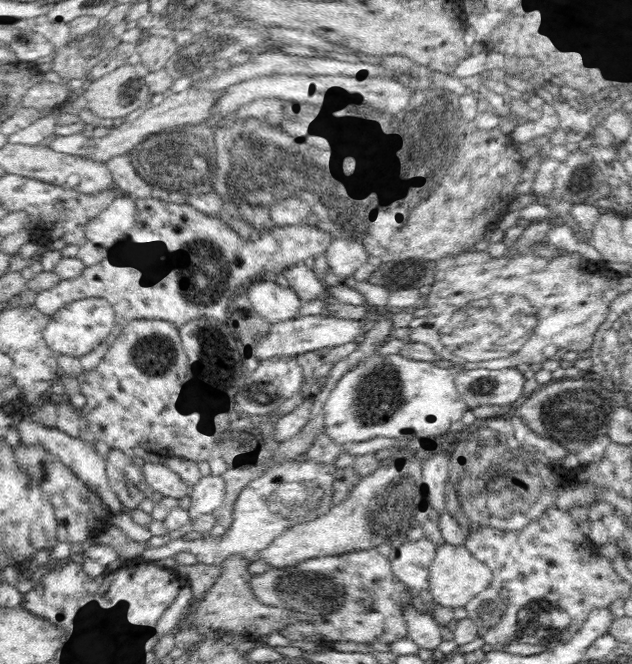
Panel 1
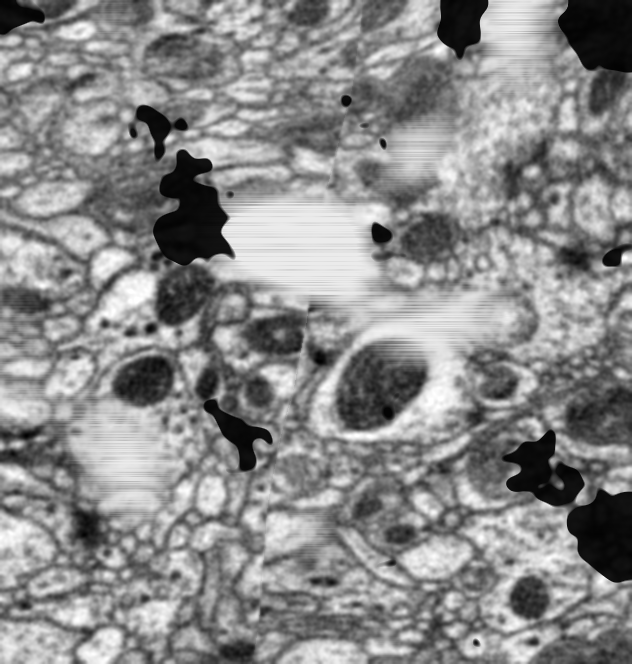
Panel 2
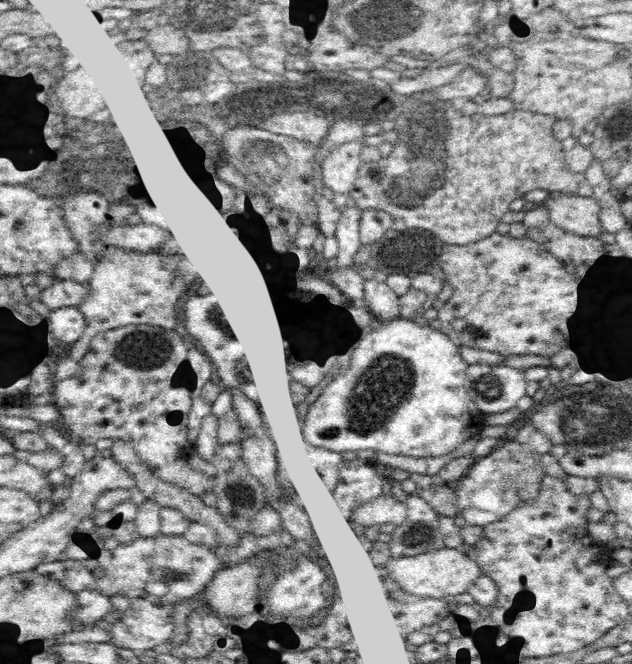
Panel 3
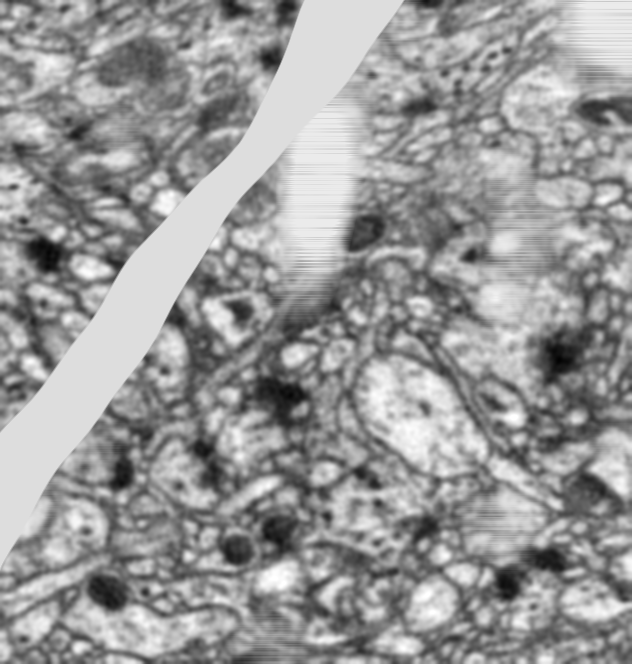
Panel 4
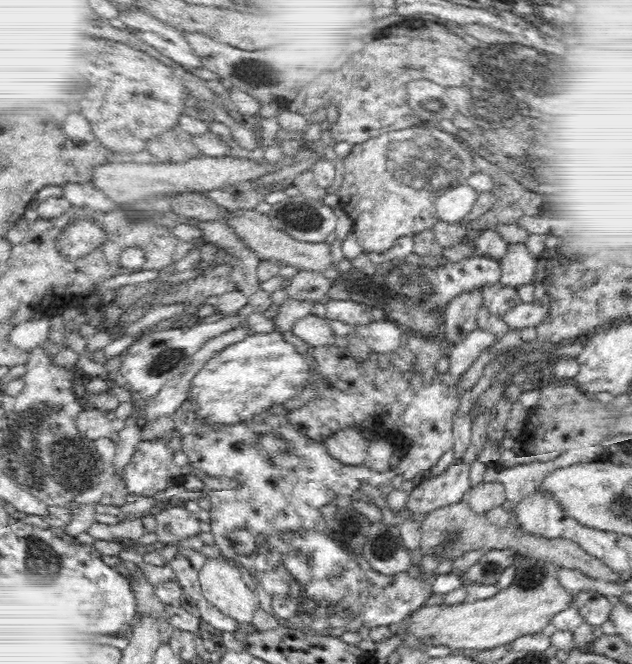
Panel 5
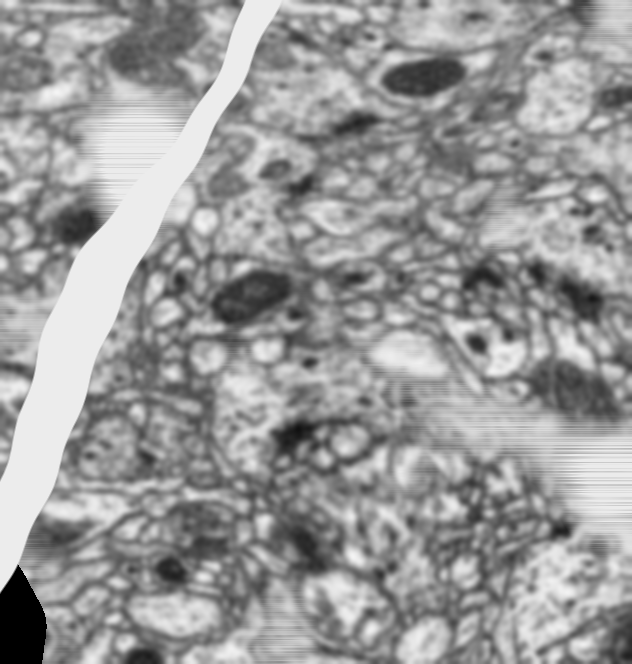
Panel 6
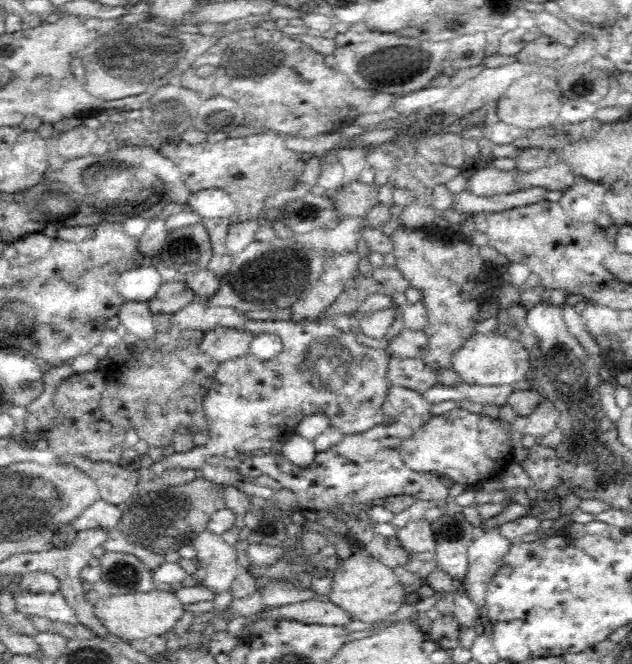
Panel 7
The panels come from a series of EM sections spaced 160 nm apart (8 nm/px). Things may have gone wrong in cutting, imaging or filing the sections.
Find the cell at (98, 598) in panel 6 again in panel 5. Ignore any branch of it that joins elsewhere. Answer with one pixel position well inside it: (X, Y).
(528, 604)

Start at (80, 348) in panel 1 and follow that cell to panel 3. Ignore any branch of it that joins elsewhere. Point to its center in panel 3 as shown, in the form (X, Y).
(66, 326)

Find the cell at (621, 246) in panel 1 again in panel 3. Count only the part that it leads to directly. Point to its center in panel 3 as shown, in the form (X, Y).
(579, 216)

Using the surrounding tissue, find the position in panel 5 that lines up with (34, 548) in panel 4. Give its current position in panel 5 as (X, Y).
(608, 530)

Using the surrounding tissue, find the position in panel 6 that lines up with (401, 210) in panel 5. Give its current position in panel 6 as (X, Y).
(243, 229)

